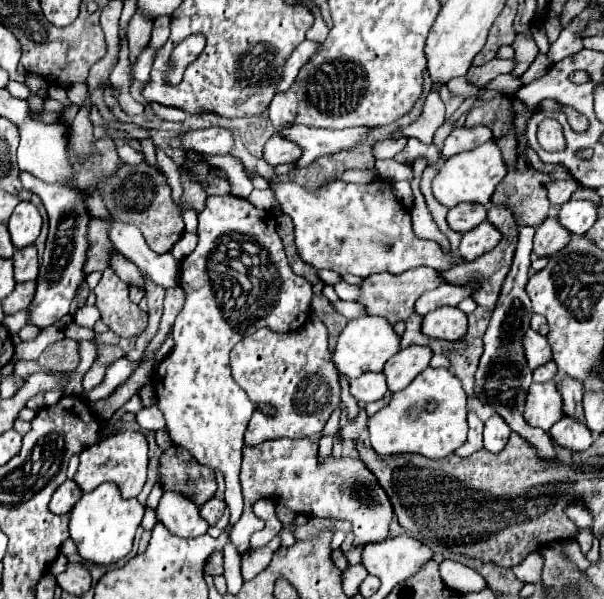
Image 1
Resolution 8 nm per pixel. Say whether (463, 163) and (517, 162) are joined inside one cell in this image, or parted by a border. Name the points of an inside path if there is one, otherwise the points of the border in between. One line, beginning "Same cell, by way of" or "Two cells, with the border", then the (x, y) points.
Two cells, with the border (490, 203), (496, 186), (500, 185), (500, 182), (502, 182), (507, 174), (507, 164), (502, 158), (502, 151), (496, 142), (492, 140)

